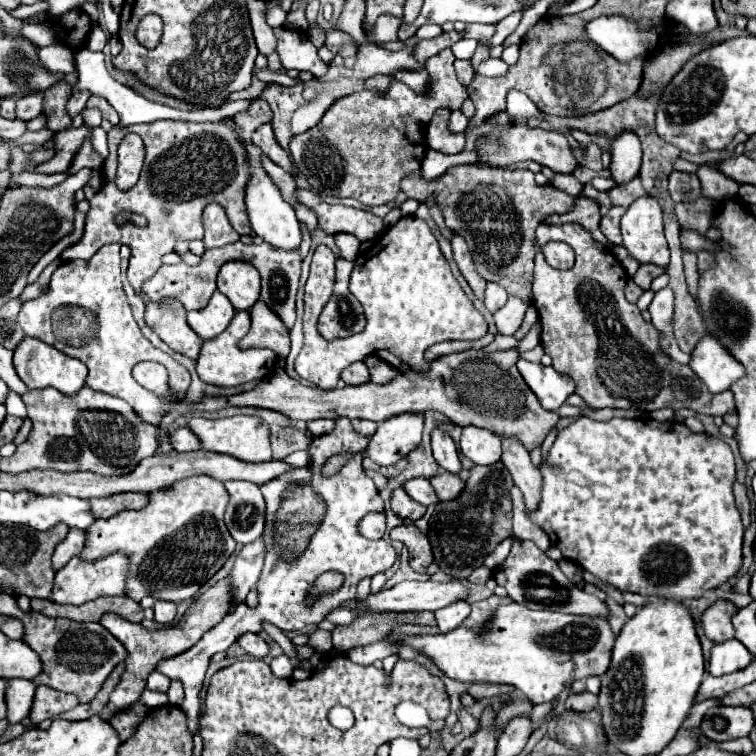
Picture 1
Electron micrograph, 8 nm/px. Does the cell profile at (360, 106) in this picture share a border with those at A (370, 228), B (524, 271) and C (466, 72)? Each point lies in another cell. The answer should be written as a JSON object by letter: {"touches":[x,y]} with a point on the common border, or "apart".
{"A":{"touches":[315,191]},"B":{"touches":[405,177]},"C":{"touches":[456,75]}}

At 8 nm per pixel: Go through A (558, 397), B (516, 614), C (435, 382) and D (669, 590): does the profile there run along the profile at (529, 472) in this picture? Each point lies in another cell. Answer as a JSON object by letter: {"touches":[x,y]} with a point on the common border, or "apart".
{"A":"apart","B":"apart","C":{"touches":[518,439]},"D":{"touches":[539,493]}}

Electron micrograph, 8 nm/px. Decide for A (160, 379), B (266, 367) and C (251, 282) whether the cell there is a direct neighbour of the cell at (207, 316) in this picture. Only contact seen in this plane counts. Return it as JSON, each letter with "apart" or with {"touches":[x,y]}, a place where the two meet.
{"A":"apart","B":{"touches":[224,330]},"C":{"touches":[228,299]}}

